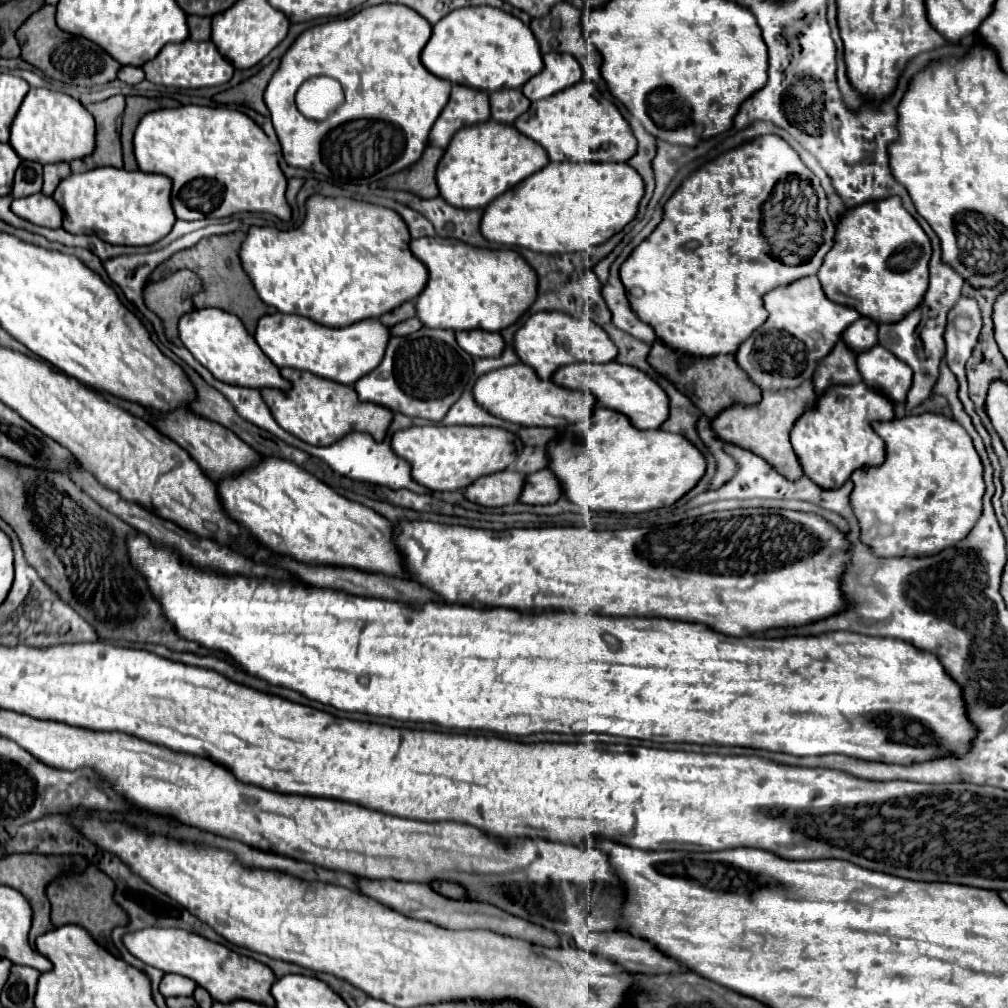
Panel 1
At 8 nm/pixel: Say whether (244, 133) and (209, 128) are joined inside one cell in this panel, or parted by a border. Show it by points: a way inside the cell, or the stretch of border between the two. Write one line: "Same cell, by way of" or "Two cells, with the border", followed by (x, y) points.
Same cell, by way of (230, 117)

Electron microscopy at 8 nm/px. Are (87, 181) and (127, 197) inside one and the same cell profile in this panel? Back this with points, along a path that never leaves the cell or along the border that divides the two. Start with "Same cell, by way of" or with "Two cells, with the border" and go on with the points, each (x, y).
Same cell, by way of (103, 191)

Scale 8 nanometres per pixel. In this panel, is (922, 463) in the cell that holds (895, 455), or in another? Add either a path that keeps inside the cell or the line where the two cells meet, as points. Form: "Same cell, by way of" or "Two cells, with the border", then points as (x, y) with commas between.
Same cell, by way of (914, 470)

